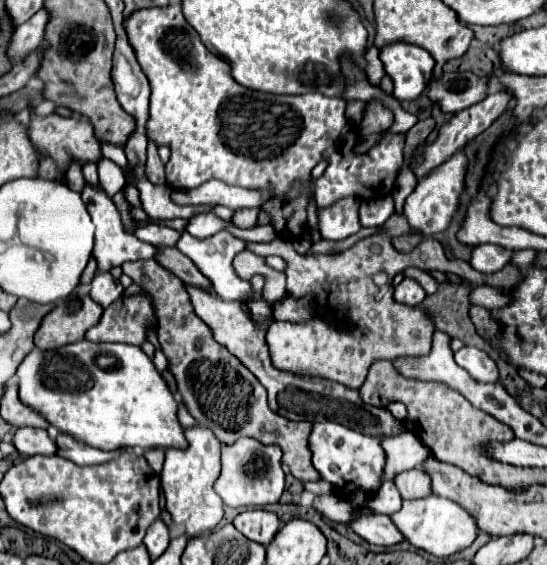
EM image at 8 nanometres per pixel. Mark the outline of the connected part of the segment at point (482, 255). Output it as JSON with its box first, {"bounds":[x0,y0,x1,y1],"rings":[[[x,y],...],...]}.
{"bounds":[470,245,512,275],"rings":[[[478,245],[472,251],[470,267],[484,275],[490,275],[500,271],[510,261],[510,257],[512,257],[510,249],[504,249],[498,245]]]}

